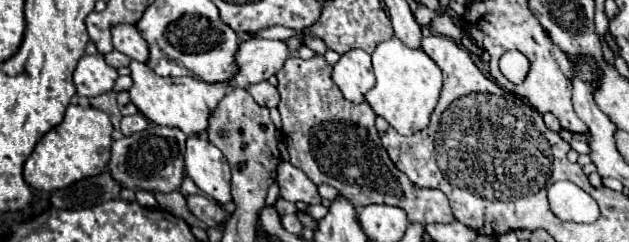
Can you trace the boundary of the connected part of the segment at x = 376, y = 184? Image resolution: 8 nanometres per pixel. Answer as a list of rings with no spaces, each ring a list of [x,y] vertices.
[[[320,54],[310,60],[290,56],[284,62],[284,68],[276,74],[280,92],[278,112],[282,116],[292,166],[300,168],[314,184],[334,186],[350,198],[356,208],[368,204],[388,204],[406,210],[410,222],[454,222],[448,198],[440,190],[416,188],[392,164],[380,144],[378,130],[374,126],[376,114],[368,102],[348,102],[332,82],[330,74],[332,66]]]

